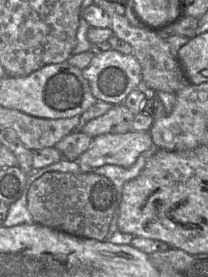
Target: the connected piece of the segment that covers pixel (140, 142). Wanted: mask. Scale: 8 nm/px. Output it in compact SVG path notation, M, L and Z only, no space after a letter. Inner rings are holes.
M130 130L125 133L107 133L94 137L88 149L76 160L82 172L91 172L103 165L130 167L142 152L152 148L157 147L155 147L149 131Z

